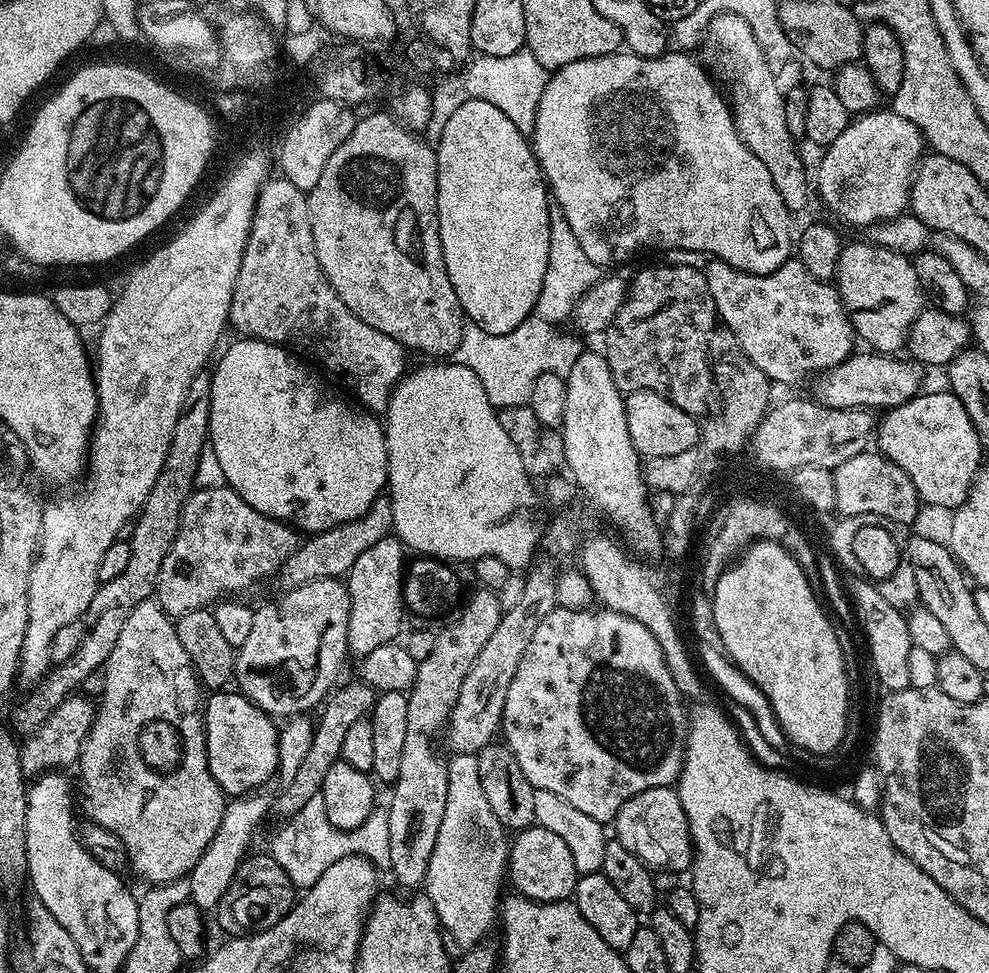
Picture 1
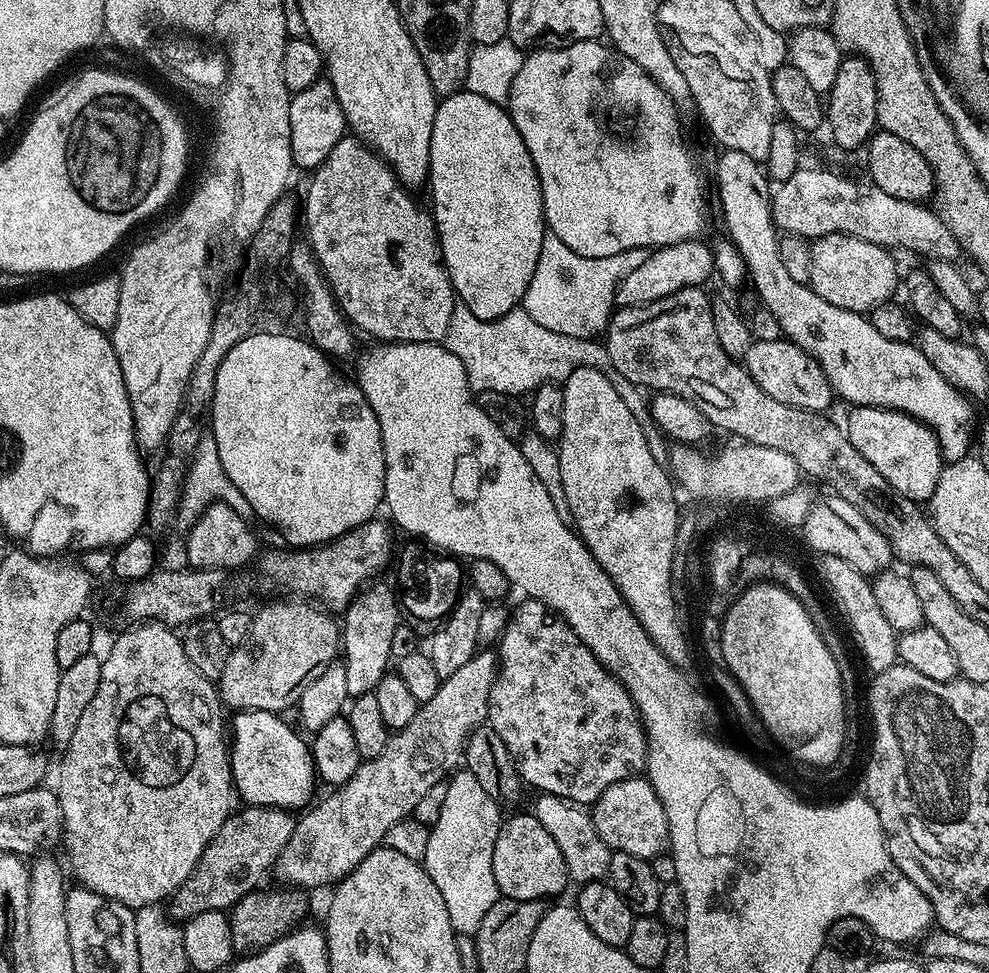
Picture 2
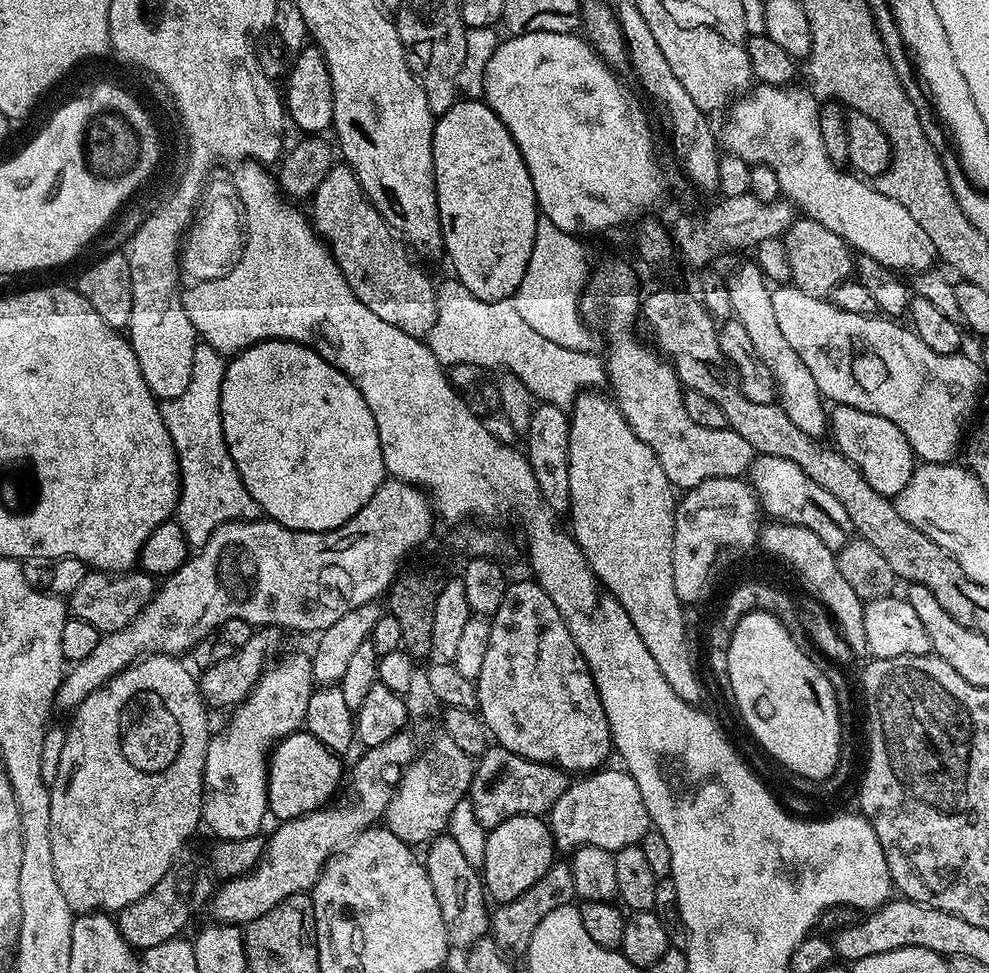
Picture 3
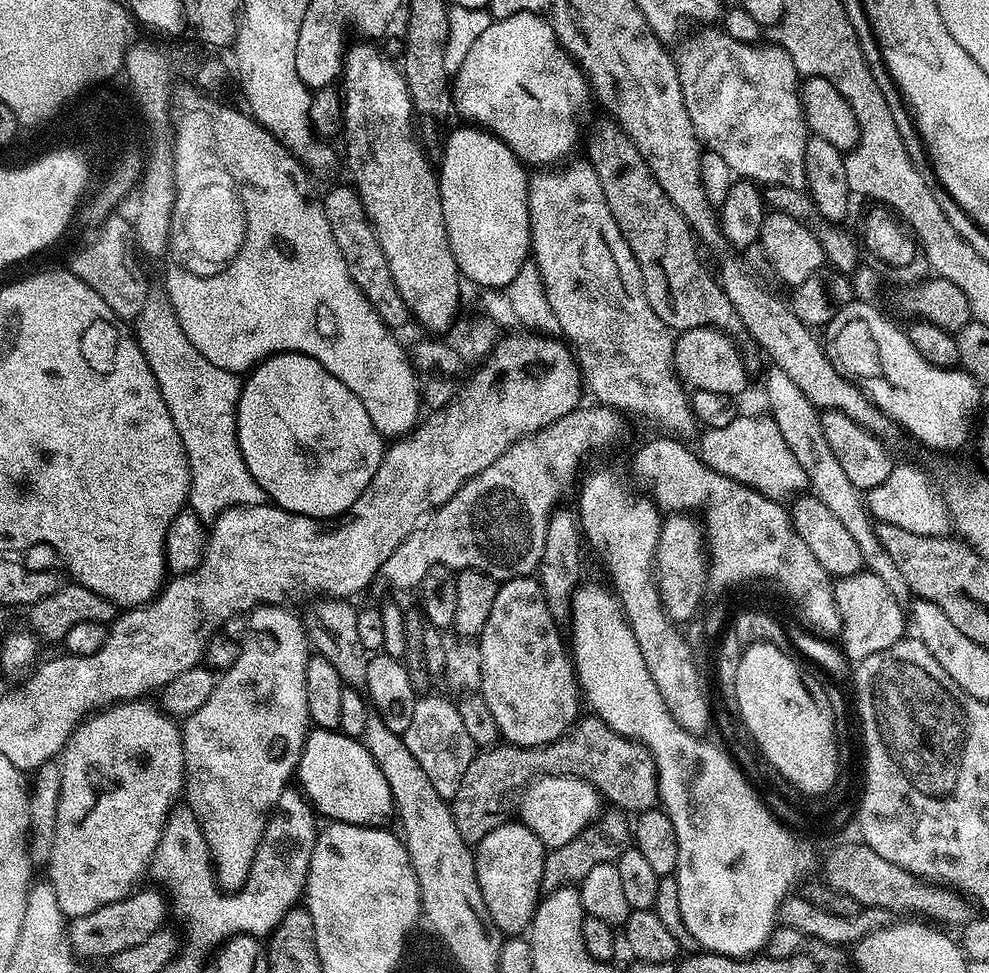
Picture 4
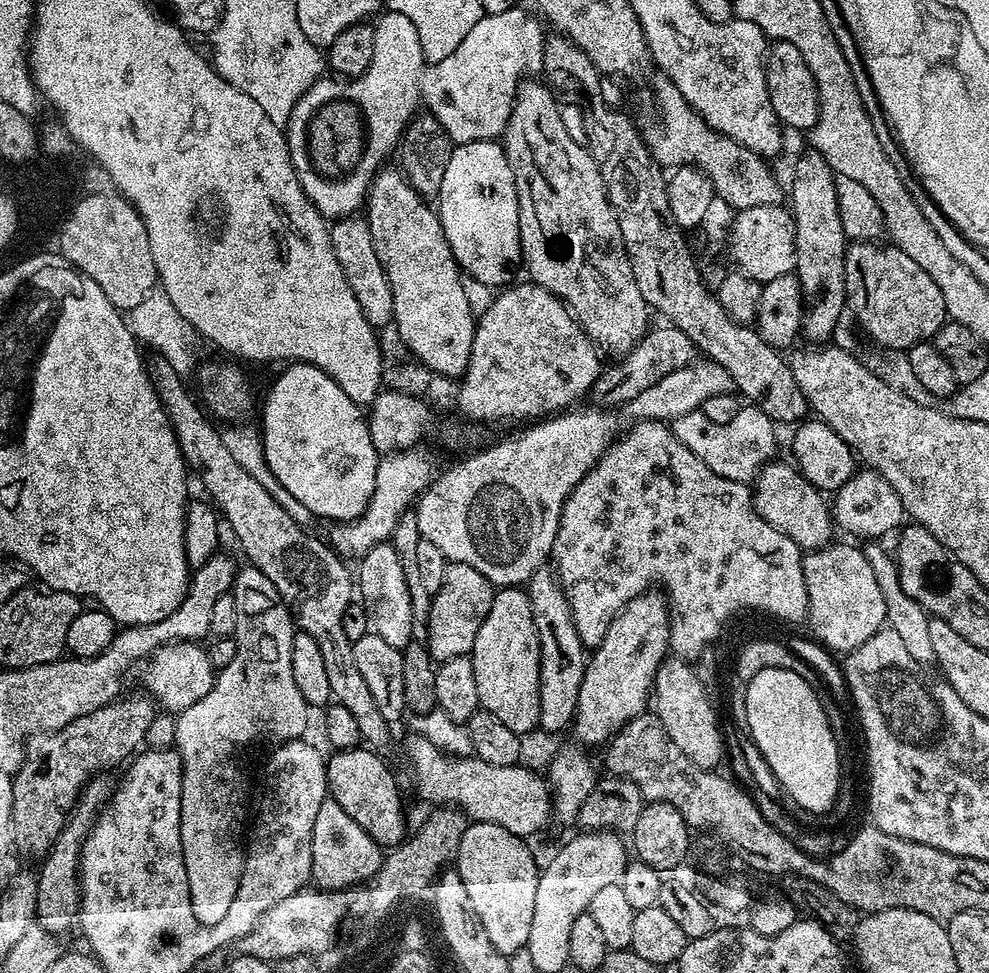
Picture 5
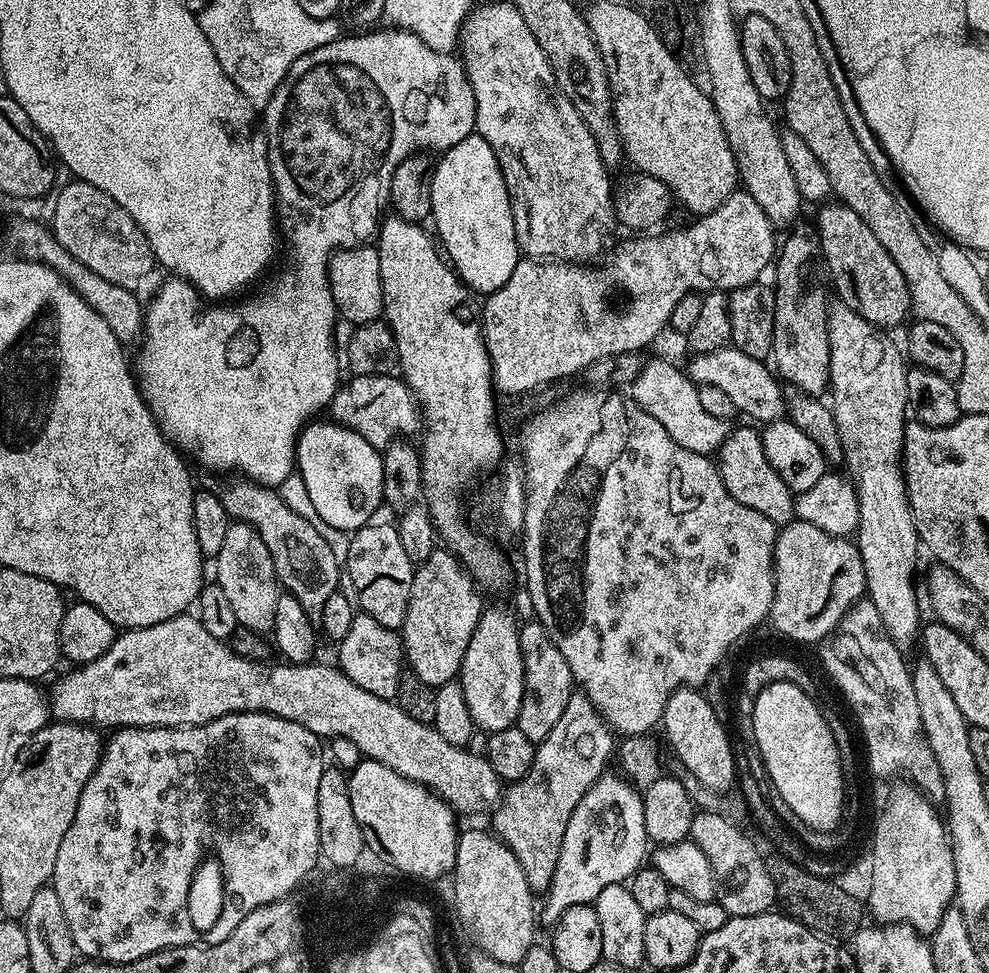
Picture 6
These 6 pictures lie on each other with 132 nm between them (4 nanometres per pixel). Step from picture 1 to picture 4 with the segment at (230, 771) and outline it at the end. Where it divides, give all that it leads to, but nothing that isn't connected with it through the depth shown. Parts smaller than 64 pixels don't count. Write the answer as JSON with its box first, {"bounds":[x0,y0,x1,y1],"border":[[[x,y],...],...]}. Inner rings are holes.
{"bounds":[294,727,393,828],"border":[[[313,727],[304,739],[294,780],[305,800],[321,817],[328,816],[324,818],[329,821],[379,828],[393,819],[392,791],[386,786],[382,770],[378,770],[378,762],[374,762],[365,744],[345,732]]]}

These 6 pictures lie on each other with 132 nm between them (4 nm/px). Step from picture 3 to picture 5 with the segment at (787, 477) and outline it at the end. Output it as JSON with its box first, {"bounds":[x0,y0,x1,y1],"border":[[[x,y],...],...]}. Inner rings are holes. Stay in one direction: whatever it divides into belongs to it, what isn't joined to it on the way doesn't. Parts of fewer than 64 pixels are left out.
{"bounds":[670,406,777,485],"border":[[[755,406],[740,407],[735,418],[725,424],[710,422],[703,410],[697,410],[671,421],[670,427],[678,442],[682,442],[682,446],[686,446],[690,454],[706,462],[706,466],[710,466],[716,476],[746,485],[751,485],[760,475],[761,468],[777,455],[777,425],[761,408]]]}

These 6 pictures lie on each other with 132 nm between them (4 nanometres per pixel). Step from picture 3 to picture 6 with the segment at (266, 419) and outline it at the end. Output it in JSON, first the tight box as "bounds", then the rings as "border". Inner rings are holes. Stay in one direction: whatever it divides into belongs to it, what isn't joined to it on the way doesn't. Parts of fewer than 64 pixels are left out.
{"bounds":[296,436,384,534],"border":[[[356,436],[353,441],[353,444],[334,445],[332,452],[312,452],[316,448],[315,442],[304,438],[299,441],[299,451],[296,454],[296,468],[302,482],[305,483],[306,494],[309,495],[313,509],[317,512],[317,521],[328,523],[347,534],[363,528],[384,504],[384,475],[382,474],[384,458],[381,449],[370,446],[370,442],[366,442],[366,438],[361,436]]]}

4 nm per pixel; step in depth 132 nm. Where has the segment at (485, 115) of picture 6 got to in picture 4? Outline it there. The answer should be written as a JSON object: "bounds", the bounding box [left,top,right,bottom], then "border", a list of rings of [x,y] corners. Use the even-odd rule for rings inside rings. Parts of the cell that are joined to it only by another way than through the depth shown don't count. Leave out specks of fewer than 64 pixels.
{"bounds":[528,162,697,438],"border":[[[568,162],[563,165],[561,172],[552,172],[556,170],[540,170],[537,176],[533,175],[528,182],[528,221],[532,231],[532,247],[530,256],[535,261],[540,271],[541,282],[544,284],[545,296],[550,304],[550,310],[553,311],[554,318],[557,320],[557,329],[562,334],[563,339],[570,345],[577,364],[580,365],[580,375],[583,383],[597,396],[599,403],[606,408],[614,408],[621,414],[627,414],[629,417],[637,416],[640,420],[645,420],[648,424],[653,424],[656,428],[661,428],[660,432],[671,434],[676,438],[684,438],[691,428],[697,427],[696,417],[692,415],[692,406],[689,393],[685,385],[676,374],[674,367],[674,336],[673,333],[664,325],[662,318],[654,314],[650,302],[646,298],[646,290],[642,282],[640,273],[640,263],[634,258],[618,222],[614,222],[614,214],[610,214],[610,206],[606,202],[606,194],[602,190],[602,182],[598,174],[592,169],[591,163],[572,164]]]}

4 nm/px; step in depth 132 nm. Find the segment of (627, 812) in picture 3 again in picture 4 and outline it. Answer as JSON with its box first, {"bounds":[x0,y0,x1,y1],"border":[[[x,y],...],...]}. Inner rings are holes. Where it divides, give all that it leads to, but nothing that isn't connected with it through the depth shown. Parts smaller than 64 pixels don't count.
{"bounds":[519,776,602,849],"border":[[[542,776],[532,781],[519,793],[519,823],[525,824],[544,844],[545,849],[566,846],[586,826],[593,824],[601,815],[602,797],[593,784],[587,784],[573,776]]]}

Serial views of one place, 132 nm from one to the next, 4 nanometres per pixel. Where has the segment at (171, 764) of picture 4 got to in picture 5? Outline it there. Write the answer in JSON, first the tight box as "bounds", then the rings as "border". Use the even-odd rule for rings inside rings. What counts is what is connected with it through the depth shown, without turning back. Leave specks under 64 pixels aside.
{"bounds":[36,778,114,934],"border":[[[93,778],[80,793],[71,816],[58,838],[52,843],[52,849],[43,857],[44,865],[38,868],[36,881],[38,882],[38,910],[36,918],[38,923],[53,934],[64,934],[68,927],[73,927],[74,917],[80,907],[80,848],[88,831],[98,819],[98,813],[109,803],[114,791],[113,781],[102,780],[106,778]]]}

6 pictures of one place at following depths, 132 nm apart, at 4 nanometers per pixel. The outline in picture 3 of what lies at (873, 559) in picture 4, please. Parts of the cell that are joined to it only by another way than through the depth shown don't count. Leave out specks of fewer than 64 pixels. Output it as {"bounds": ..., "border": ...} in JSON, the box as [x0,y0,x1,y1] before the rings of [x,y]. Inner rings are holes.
{"bounds":[727,262,830,437],"border":[[[756,262],[740,264],[727,277],[727,286],[732,315],[746,329],[746,334],[750,337],[750,343],[754,345],[758,358],[762,358],[762,362],[770,370],[776,383],[780,409],[786,414],[786,418],[790,418],[790,422],[794,422],[794,426],[798,426],[798,430],[802,430],[802,434],[823,437],[830,428],[830,416],[826,408],[824,412],[826,401],[820,395],[818,382],[814,382],[810,370],[806,370],[806,362],[798,358],[798,353],[790,347],[790,342],[786,342],[782,329],[778,327],[778,321],[774,315],[772,288],[763,269]]]}

